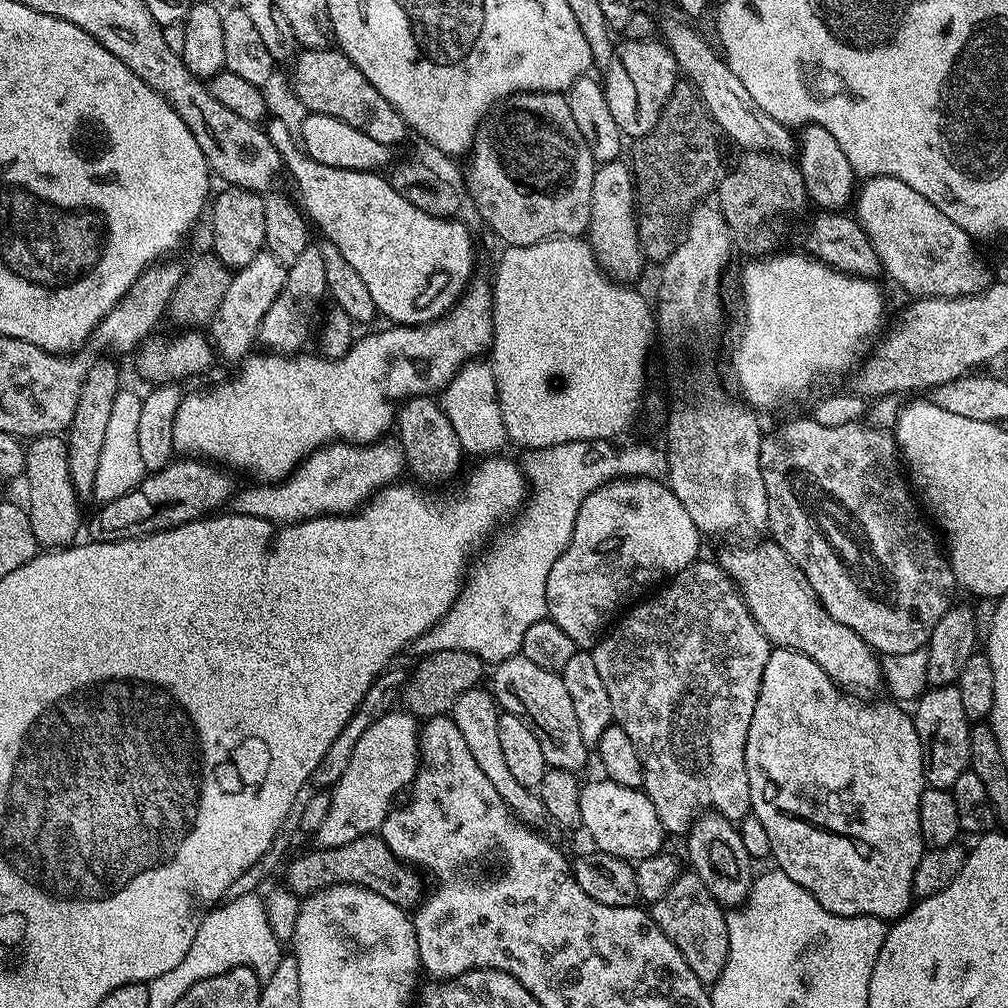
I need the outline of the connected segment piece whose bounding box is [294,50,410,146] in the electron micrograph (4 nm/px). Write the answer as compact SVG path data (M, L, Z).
M304 50L295 57L296 78L294 76L294 91L305 104L309 113L326 114L330 118L338 118L354 130L362 130L366 138L374 138L374 142L382 142L395 146L410 136L408 123L370 86L366 74L350 62L350 58L339 50Z

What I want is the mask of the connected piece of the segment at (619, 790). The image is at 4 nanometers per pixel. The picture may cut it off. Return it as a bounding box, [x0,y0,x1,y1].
[580,778,666,862]

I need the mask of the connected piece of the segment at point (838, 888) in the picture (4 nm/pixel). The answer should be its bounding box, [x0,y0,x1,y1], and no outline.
[746,647,926,922]

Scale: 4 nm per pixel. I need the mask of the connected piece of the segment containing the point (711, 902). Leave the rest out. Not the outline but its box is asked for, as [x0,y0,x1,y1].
[650,870,728,986]

